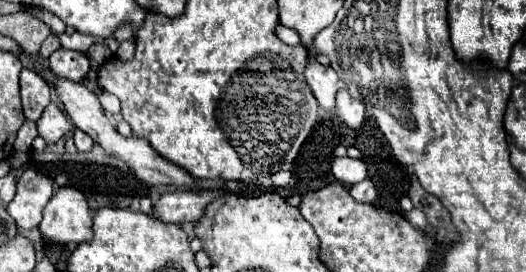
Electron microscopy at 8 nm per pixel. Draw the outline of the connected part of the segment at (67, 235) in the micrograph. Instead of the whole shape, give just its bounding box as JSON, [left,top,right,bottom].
[39,186,93,244]

